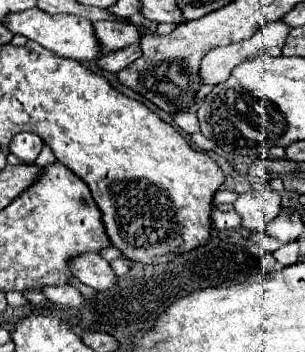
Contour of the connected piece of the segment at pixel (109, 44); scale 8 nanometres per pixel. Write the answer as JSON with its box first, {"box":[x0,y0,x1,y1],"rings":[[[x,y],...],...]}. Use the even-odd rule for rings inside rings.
{"box":[93,21,141,55],"rings":[[[99,21],[93,25],[93,31],[99,41],[101,55],[107,55],[111,51],[139,43],[141,39],[137,29],[131,29],[131,25],[119,23],[119,21]]]}

